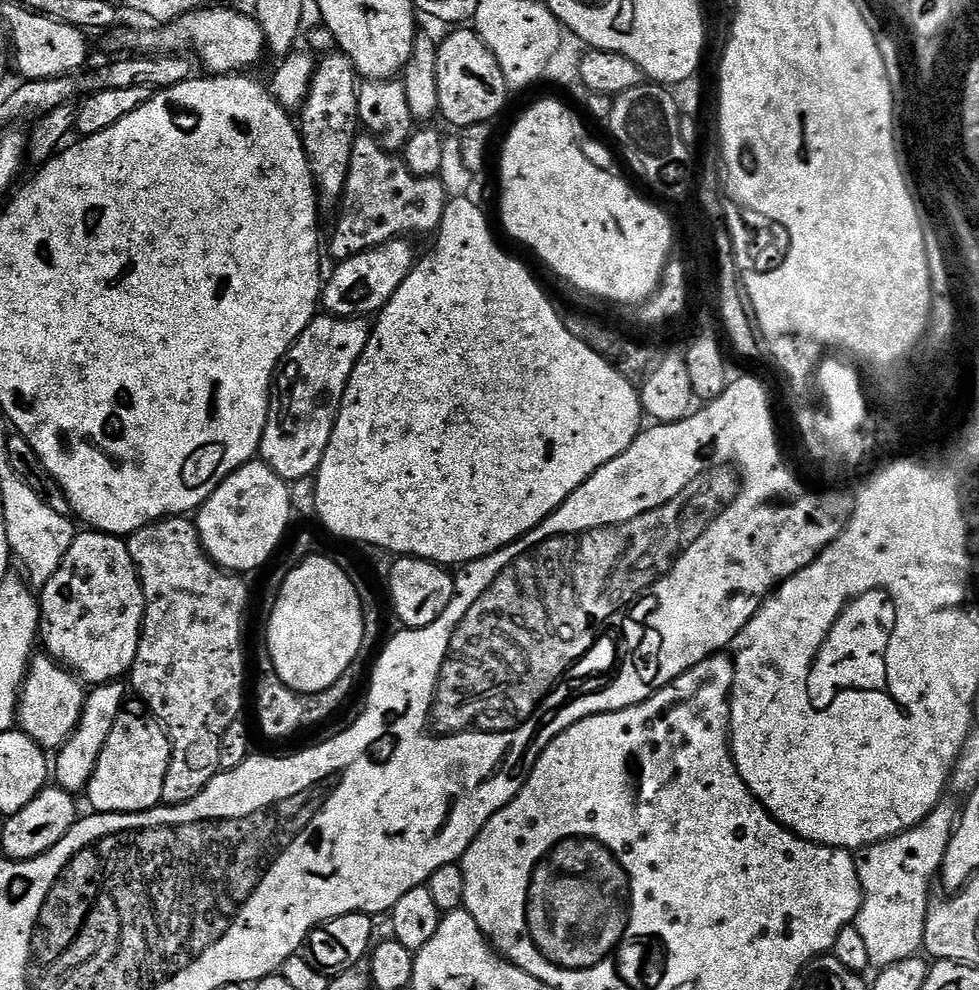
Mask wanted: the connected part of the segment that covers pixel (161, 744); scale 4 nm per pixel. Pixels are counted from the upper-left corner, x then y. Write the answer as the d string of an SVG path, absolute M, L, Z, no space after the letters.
M132 698L120 709L114 722L114 730L110 730L110 738L106 738L106 746L102 746L102 754L98 758L98 766L90 778L86 789L86 797L92 803L91 811L102 812L147 812L157 807L162 800L162 786L166 780L167 768L172 760L172 744L163 724L149 712L144 701Z

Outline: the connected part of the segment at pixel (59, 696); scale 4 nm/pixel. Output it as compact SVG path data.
M47 654L33 655L27 676L18 693L19 731L25 732L33 742L45 750L59 750L78 726L84 713L85 699L85 685L75 672L57 664Z

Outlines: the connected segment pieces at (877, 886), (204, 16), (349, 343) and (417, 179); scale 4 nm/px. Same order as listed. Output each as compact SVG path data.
M940 803L918 826L897 836L891 836L888 840L871 844L859 853L856 873L860 875L860 889L864 895L864 901L860 907L860 913L856 916L854 926L858 934L862 934L873 969L881 970L891 966L892 963L910 959L923 949L926 918L930 907L928 891L931 890L932 884L934 888L934 881L946 858L946 846L950 846L950 838L956 829L958 819L957 805L955 808L954 805L948 803Z
M217 6L213 9L203 8L197 12L186 14L181 20L175 20L173 24L166 24L157 27L156 32L130 32L134 30L120 30L115 33L116 44L124 50L139 50L144 54L152 54L157 50L163 50L168 54L184 54L187 48L193 48L196 56L205 64L209 73L217 76L231 76L233 74L243 73L245 70L252 70L252 67L259 62L263 56L266 56L266 41L264 39L264 29L260 27L260 21L248 16L244 12L235 12L232 8L223 8Z
M318 314L308 323L306 330L302 330L302 334L292 343L292 349L284 357L270 393L268 421L260 439L258 456L286 482L295 482L307 476L315 477L319 473L322 458L328 454L330 434L336 431L336 420L342 414L344 391L352 383L352 372L359 365L360 355L368 347L368 323L364 318Z
M371 134L357 135L354 146L352 147L352 157L350 158L350 174L346 178L346 186L344 187L344 194L338 201L338 213L340 217L336 220L336 229L332 232L332 256L333 261L339 262L341 260L349 260L351 256L357 256L359 252L365 252L371 248L376 248L380 244L385 244L391 240L399 240L401 238L413 238L412 236L420 235L424 236L427 232L435 233L440 227L442 218L446 214L450 197L444 192L443 182L435 176L416 176L407 168L403 159L399 155L390 153L384 149L384 147L376 141L375 136Z

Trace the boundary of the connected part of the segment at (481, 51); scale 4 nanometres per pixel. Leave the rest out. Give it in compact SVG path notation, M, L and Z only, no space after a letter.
M460 26L443 41L439 41L438 54L438 102L439 115L445 116L456 130L475 124L495 121L495 116L504 108L510 89L498 66L498 58L482 42L482 38L471 27Z

